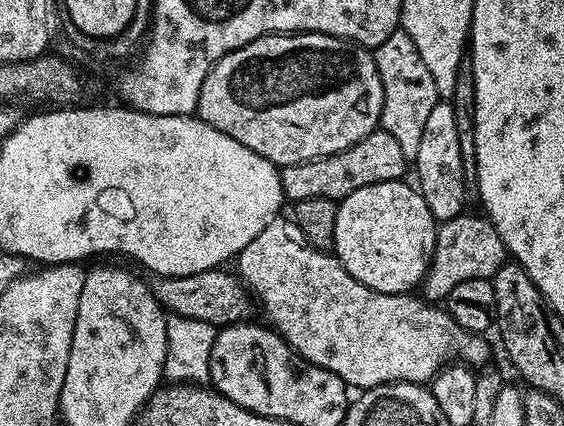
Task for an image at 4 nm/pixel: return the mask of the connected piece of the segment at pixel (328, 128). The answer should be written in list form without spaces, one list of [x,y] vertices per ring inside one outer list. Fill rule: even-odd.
[[[328,33],[269,35],[225,55],[200,84],[196,113],[201,121],[238,139],[277,167],[329,157],[377,132],[383,87],[373,54],[365,46]]]

